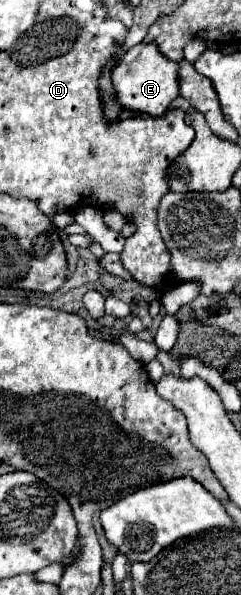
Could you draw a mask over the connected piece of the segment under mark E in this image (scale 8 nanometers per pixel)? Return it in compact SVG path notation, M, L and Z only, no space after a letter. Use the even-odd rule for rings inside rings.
M155 44L133 46L113 68L113 76L111 76L121 108L133 110L139 114L149 114L149 116L163 116L169 104L179 96L177 68L179 66L175 62L167 60L165 56L159 56L159 50L155 48Z

